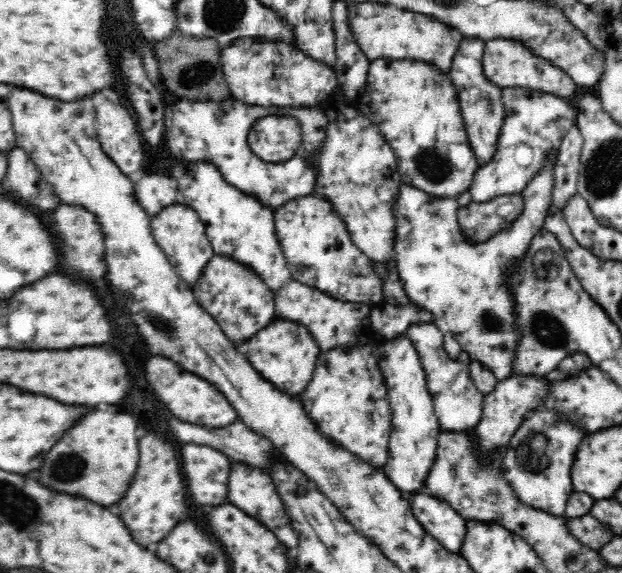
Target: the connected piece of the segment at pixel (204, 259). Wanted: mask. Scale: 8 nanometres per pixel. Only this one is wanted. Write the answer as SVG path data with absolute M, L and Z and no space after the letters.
M186 203L170 205L162 213L151 217L151 226L156 242L163 249L181 281L185 281L191 288L198 284L208 261L215 253L196 210Z

